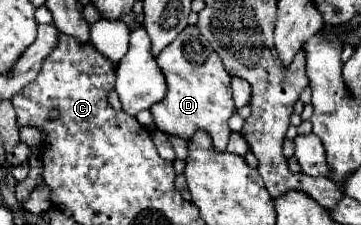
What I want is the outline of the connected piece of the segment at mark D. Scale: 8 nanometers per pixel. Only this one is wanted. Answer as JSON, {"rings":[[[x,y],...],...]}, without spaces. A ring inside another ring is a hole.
{"rings":[[[186,26],[178,38],[160,52],[156,62],[164,72],[168,94],[162,102],[150,108],[154,126],[168,136],[178,136],[184,140],[192,140],[198,130],[204,130],[212,138],[212,148],[224,152],[230,138],[228,118],[236,110],[232,102],[230,74],[224,70],[222,60],[212,46],[202,38],[200,30],[196,26]]]}

